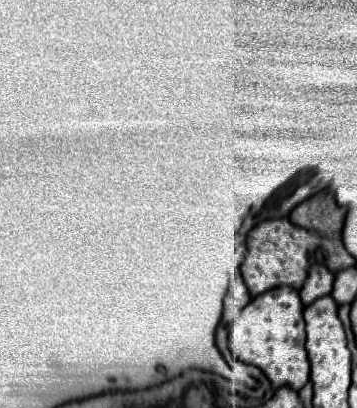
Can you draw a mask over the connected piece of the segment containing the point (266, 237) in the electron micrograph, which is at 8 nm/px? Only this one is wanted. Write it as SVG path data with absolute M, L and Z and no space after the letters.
M288 217L260 221L248 233L248 239L246 239L248 253L242 263L242 277L246 281L250 295L256 297L278 285L288 285L288 287L300 289L302 283L306 281L308 267L314 263L314 251L316 251L318 243L320 243L318 233L290 223Z

